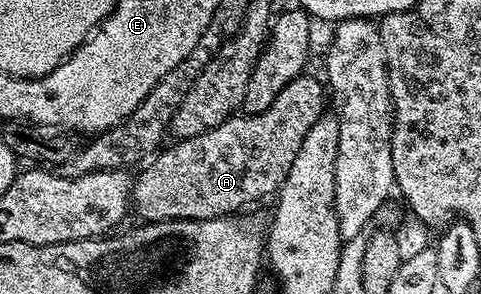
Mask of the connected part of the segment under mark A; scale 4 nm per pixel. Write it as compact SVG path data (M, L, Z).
M307 76L295 77L265 111L232 115L201 135L176 140L176 145L155 153L139 169L144 168L131 186L132 202L143 208L142 220L150 223L230 217L270 193L278 194L305 135L309 135L309 127L325 112L324 82Z

